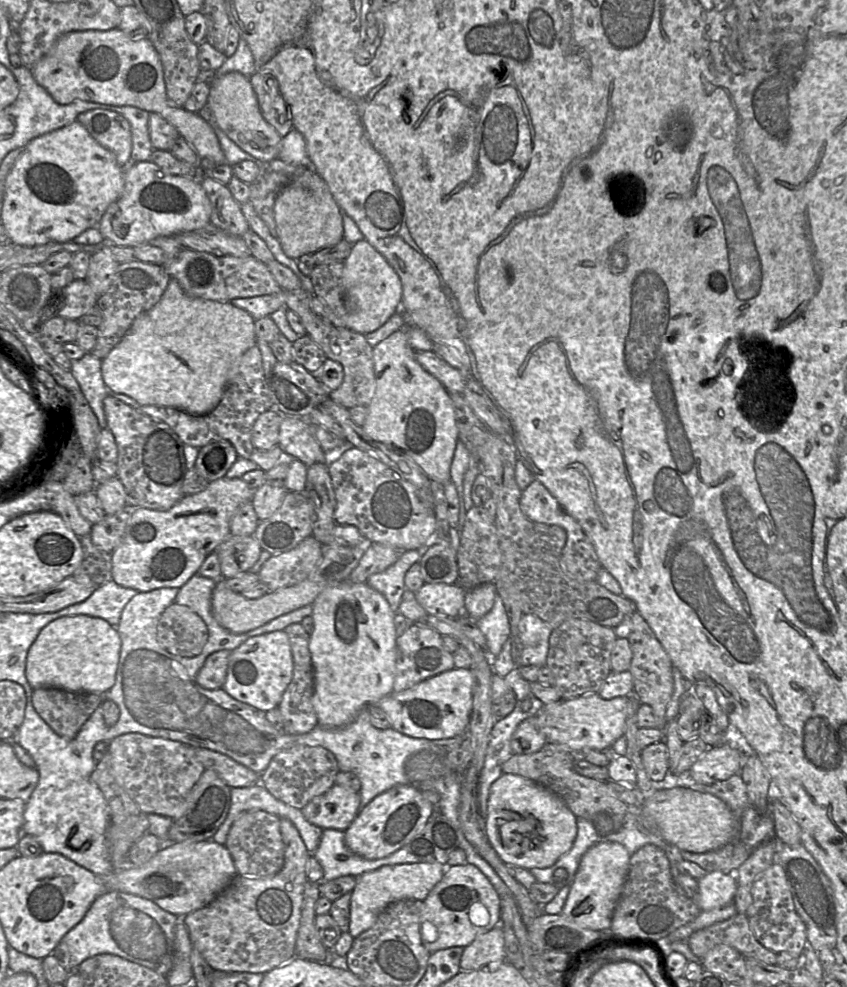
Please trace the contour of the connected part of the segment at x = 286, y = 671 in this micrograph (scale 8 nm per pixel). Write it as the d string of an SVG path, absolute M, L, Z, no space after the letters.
M285 631L251 637L231 651L222 688L234 699L268 712L278 706L293 677L293 657Z

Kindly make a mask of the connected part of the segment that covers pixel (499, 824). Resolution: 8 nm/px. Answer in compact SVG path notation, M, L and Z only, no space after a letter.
M503 773L490 788L486 832L489 843L508 866L548 868L571 849L577 835L577 817L560 796L545 786Z

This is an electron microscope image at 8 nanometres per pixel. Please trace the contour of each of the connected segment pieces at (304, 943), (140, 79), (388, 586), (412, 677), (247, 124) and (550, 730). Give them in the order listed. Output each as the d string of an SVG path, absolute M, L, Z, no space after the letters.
M307 880L301 908L300 925L296 938L296 956L315 962L328 959L328 950L322 945L315 928L315 904L320 897L319 884Z
M119 28L107 31L72 31L58 38L50 51L31 69L35 81L61 105L75 100L109 104L114 106L133 106L149 113L157 113L173 125L200 159L207 158L216 165L226 164L213 127L198 113L187 111L184 107L173 105L166 95L162 63L154 46L148 38L132 39Z
M428 540L421 550L410 550L401 552L398 560L385 571L371 575L367 579L367 584L380 592L388 601L394 612L399 612L401 598L406 589L404 578L409 568L420 562L422 555L432 545L432 540Z
M412 624L396 639L397 661L393 691L401 692L428 678L455 668L453 654L444 646L442 635L435 629L420 624Z
M239 72L217 76L210 84L206 108L226 136L255 161L264 163L278 157L282 137L263 118L249 77Z
M598 693L561 699L544 705L537 712L538 726L546 735L547 741L567 746L572 751L583 748L610 751L614 742L625 733L629 700L629 696L603 699Z

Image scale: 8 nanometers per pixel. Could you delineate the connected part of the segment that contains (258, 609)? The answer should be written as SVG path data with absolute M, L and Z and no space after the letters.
M365 545L352 547L323 546L322 559L307 579L297 585L269 592L258 599L245 598L241 593L228 589L223 580L220 579L216 582L212 593L213 616L226 630L235 634L242 634L263 626L279 616L306 605L312 605L326 588L348 580L349 575L358 566L366 550Z

